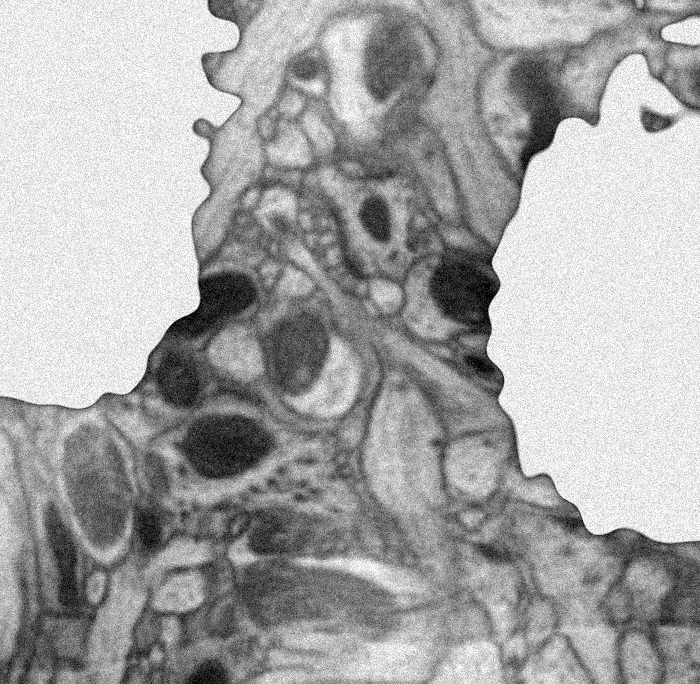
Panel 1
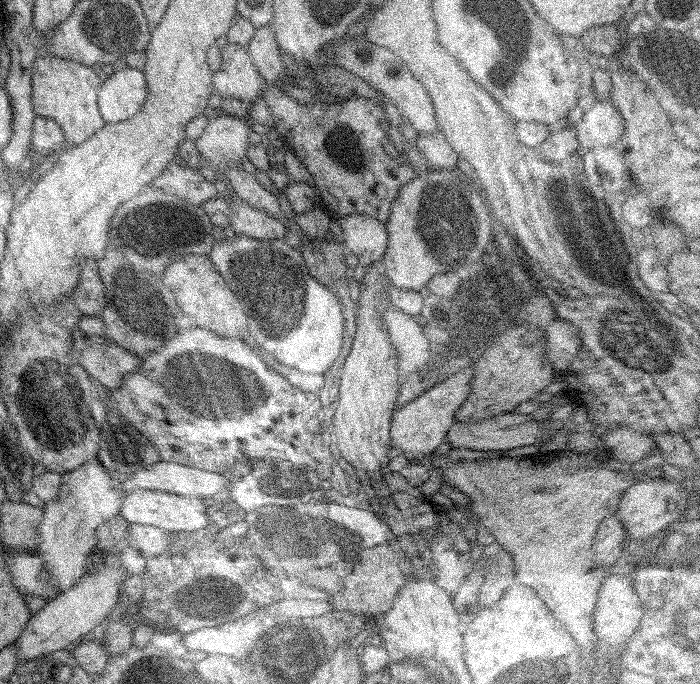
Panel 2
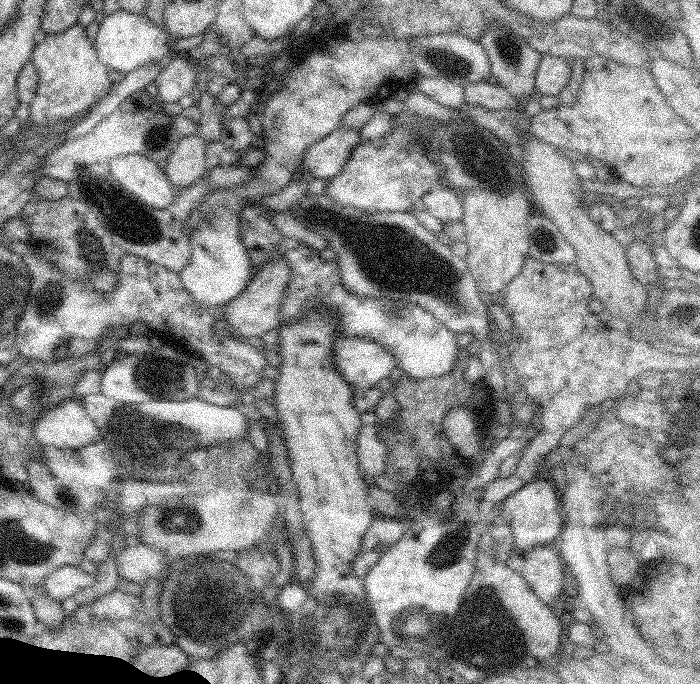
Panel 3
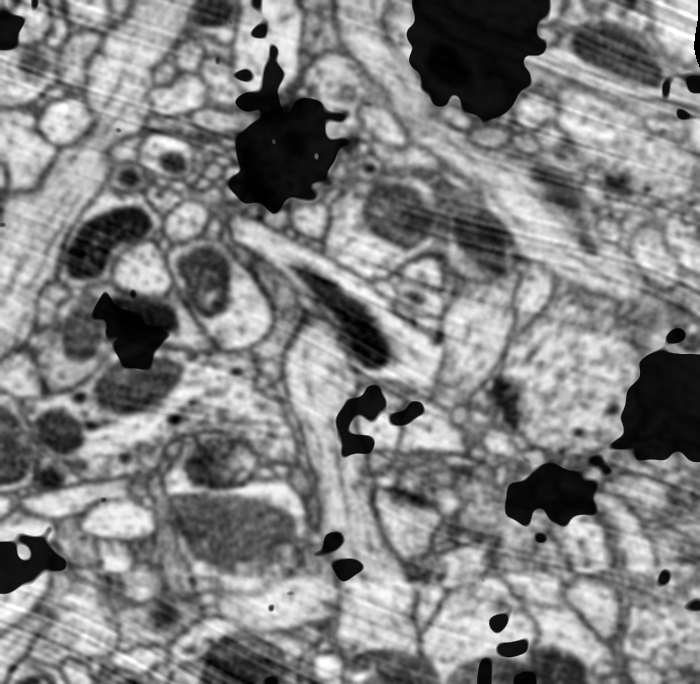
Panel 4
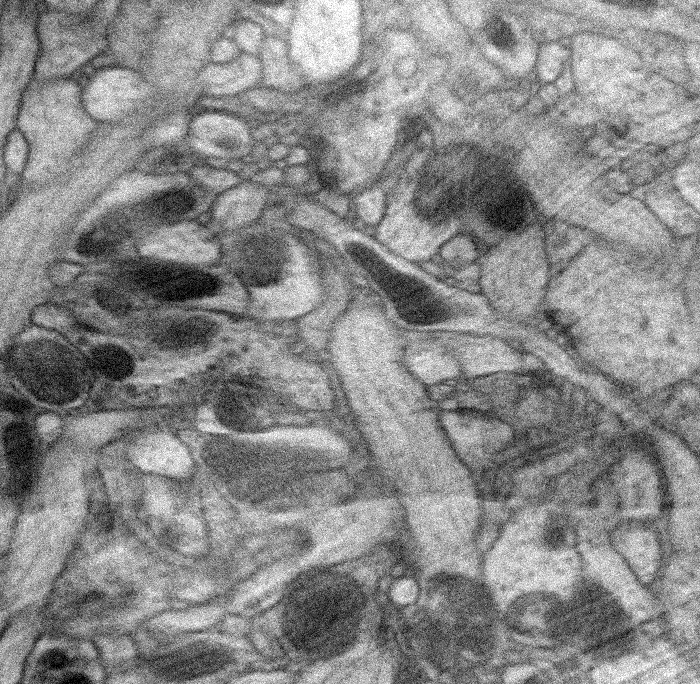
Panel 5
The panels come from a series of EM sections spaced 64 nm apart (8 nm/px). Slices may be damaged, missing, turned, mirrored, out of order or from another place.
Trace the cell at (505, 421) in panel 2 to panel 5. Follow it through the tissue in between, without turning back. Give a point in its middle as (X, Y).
(483, 355)

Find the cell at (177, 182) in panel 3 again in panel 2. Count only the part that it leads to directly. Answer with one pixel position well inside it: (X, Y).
(247, 220)

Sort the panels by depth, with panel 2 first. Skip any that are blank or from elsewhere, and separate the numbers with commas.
2, 1, 4, 5, 3

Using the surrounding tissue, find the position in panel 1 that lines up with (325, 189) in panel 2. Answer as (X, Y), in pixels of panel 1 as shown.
(355, 251)

